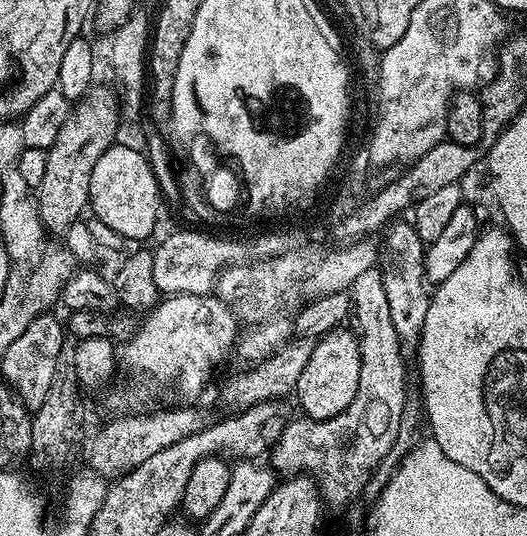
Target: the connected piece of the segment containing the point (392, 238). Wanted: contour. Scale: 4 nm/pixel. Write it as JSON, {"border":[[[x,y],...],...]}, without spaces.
{"border":[[[395,222],[382,233],[381,236],[381,271],[385,282],[385,295],[389,298],[389,314],[393,318],[393,330],[397,330],[397,338],[404,349],[418,349],[421,332],[425,326],[425,314],[429,314],[429,302],[431,292],[423,265],[423,253],[425,245],[421,237],[417,234],[414,223],[399,224]]]}

